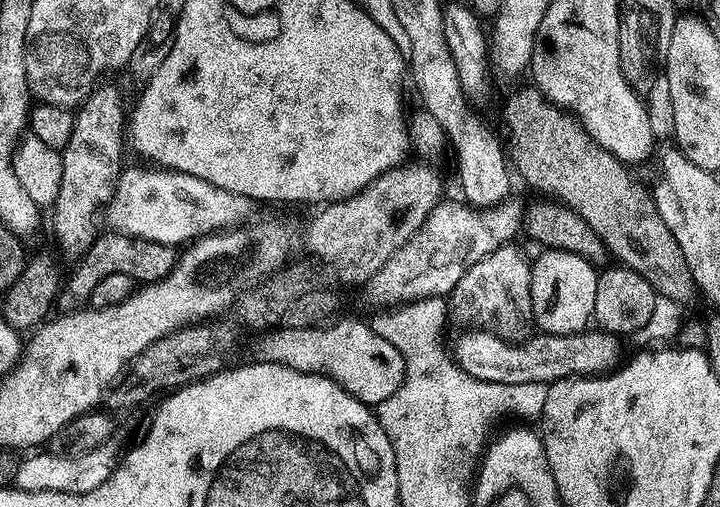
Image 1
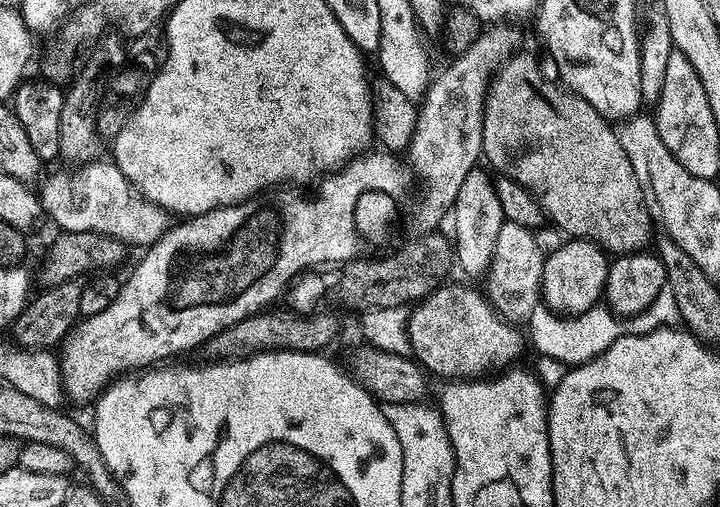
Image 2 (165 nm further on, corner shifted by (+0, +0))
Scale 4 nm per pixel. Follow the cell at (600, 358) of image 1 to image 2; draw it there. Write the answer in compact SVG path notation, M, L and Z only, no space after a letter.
M452 283L441 284L407 313L407 335L416 363L431 375L433 372L448 376L444 378L480 378L517 361L514 359L524 344L526 348L525 333L508 323L481 289L479 292L468 284Z

